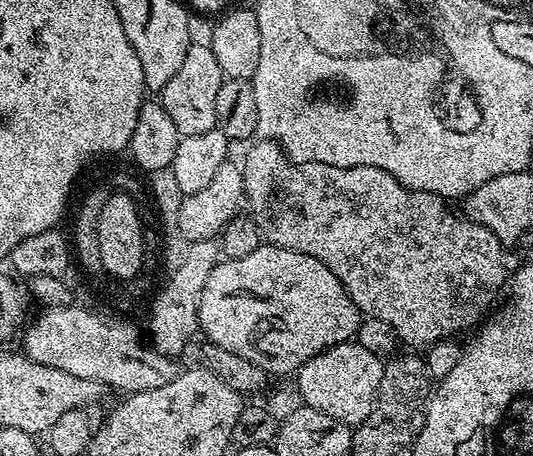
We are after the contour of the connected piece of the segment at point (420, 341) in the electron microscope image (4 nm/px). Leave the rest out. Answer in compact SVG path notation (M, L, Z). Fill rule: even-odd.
M256 140L252 144L253 146L249 148L244 162L242 161L244 197L247 209L250 211L250 217L258 224L263 241L294 252L302 252L306 256L314 256L314 260L322 260L322 264L326 264L326 268L330 268L330 272L334 272L334 276L338 276L338 280L346 288L350 300L356 305L356 309L360 311L361 315L377 318L382 320L383 323L390 324L390 327L396 333L397 339L403 345L404 342L408 345L405 347L427 348L434 345L438 340L459 335L459 330L470 329L469 331L471 331L489 313L489 311L487 312L488 305L495 300L496 293L503 286L505 289L510 278L510 266L508 270L508 262L504 259L505 245L500 242L498 236L490 228L481 226L465 217L463 213L457 212L455 214L448 207L451 205L440 195L425 190L409 190L407 186L395 180L356 182L357 168L334 168L330 164L322 164L321 162L294 162L284 153L279 142Z

